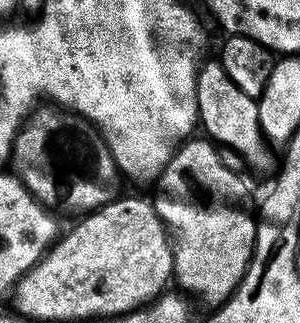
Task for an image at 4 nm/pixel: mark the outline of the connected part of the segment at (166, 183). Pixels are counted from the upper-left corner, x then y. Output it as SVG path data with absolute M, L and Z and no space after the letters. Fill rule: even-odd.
M187 139L166 163L166 169L160 177L162 189L159 190L158 200L155 199L153 205L172 241L173 279L176 284L178 280L177 287L191 297L199 296L204 303L210 304L209 306L217 306L234 293L234 288L246 273L246 267L254 253L256 216L253 211L250 213L250 208L246 205L246 184L241 180L243 177L220 163L219 149L209 139L194 139Z

